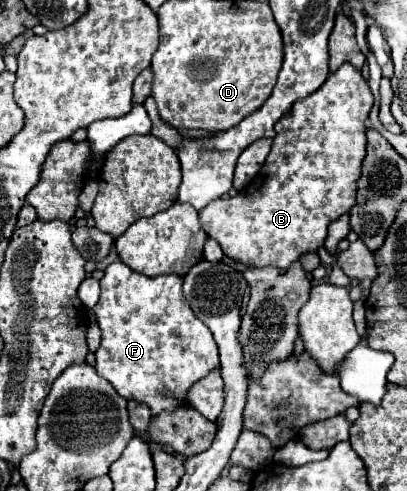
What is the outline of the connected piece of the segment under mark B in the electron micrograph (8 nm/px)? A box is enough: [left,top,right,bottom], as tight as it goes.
[200,62,374,268]

